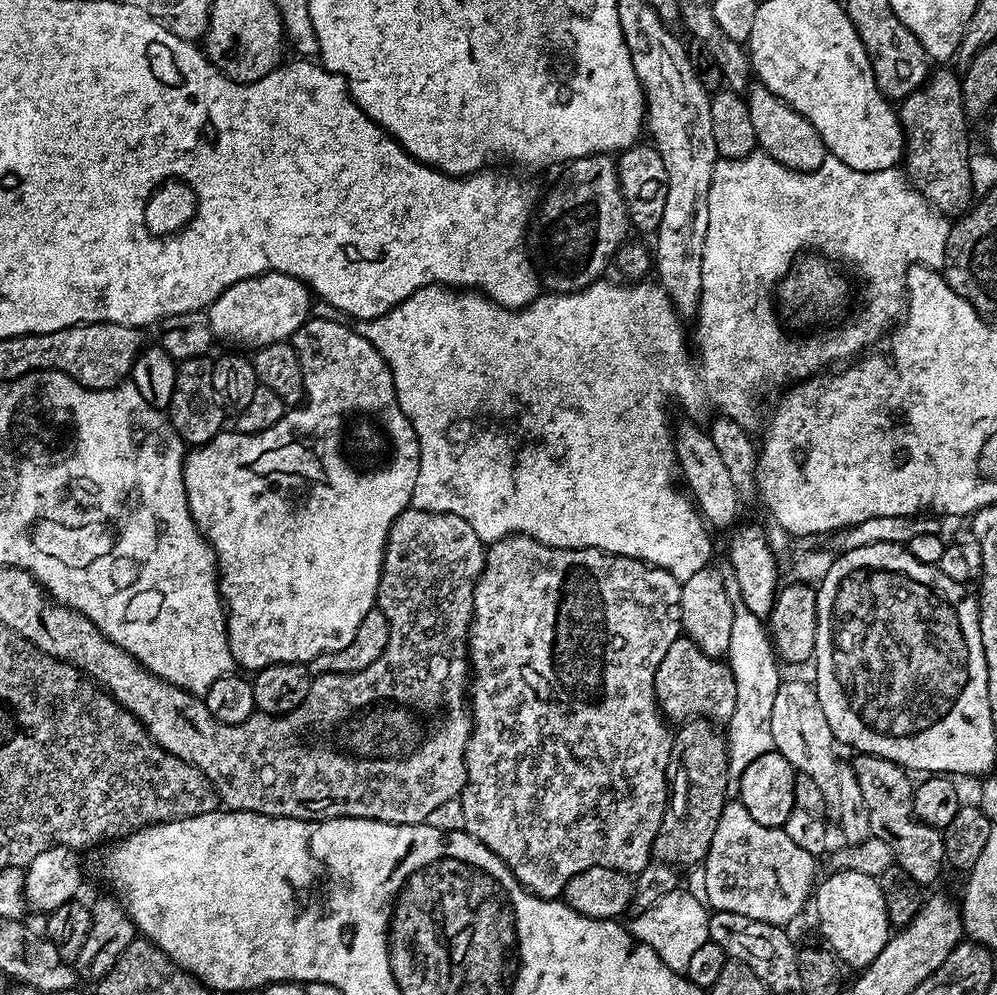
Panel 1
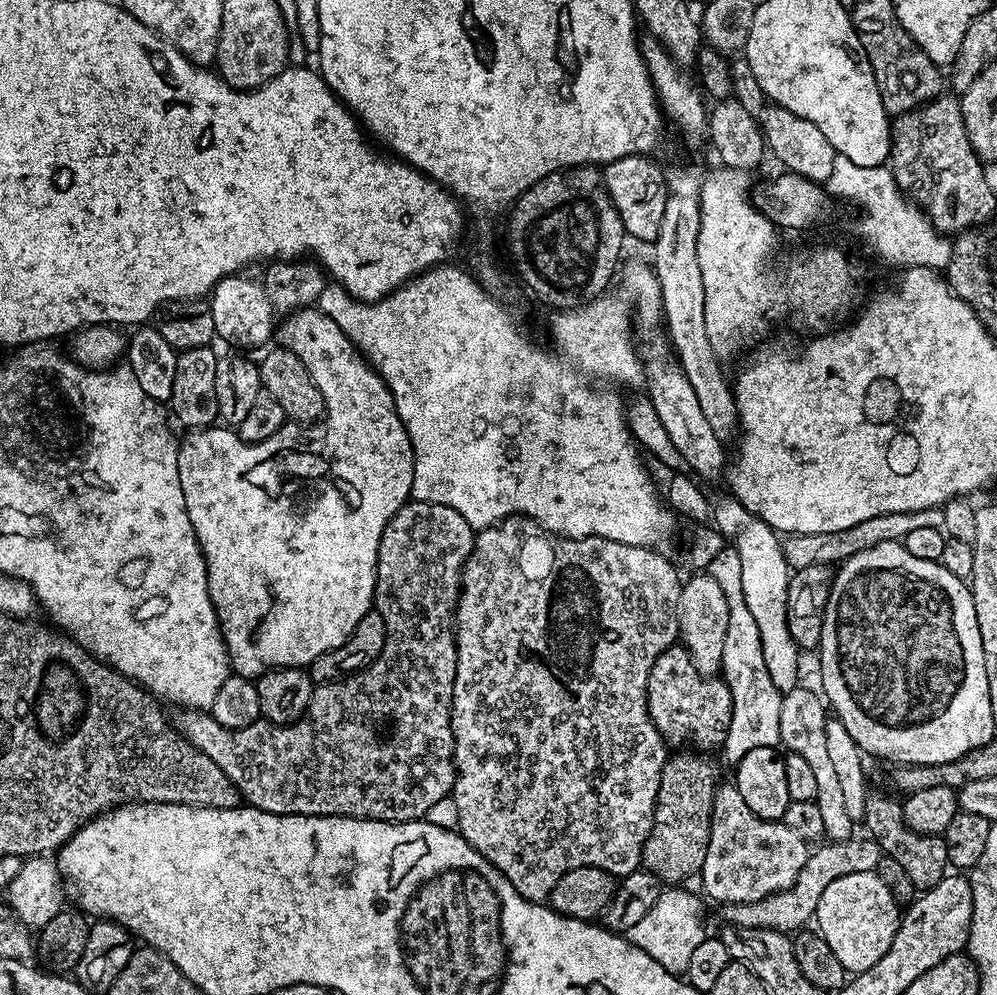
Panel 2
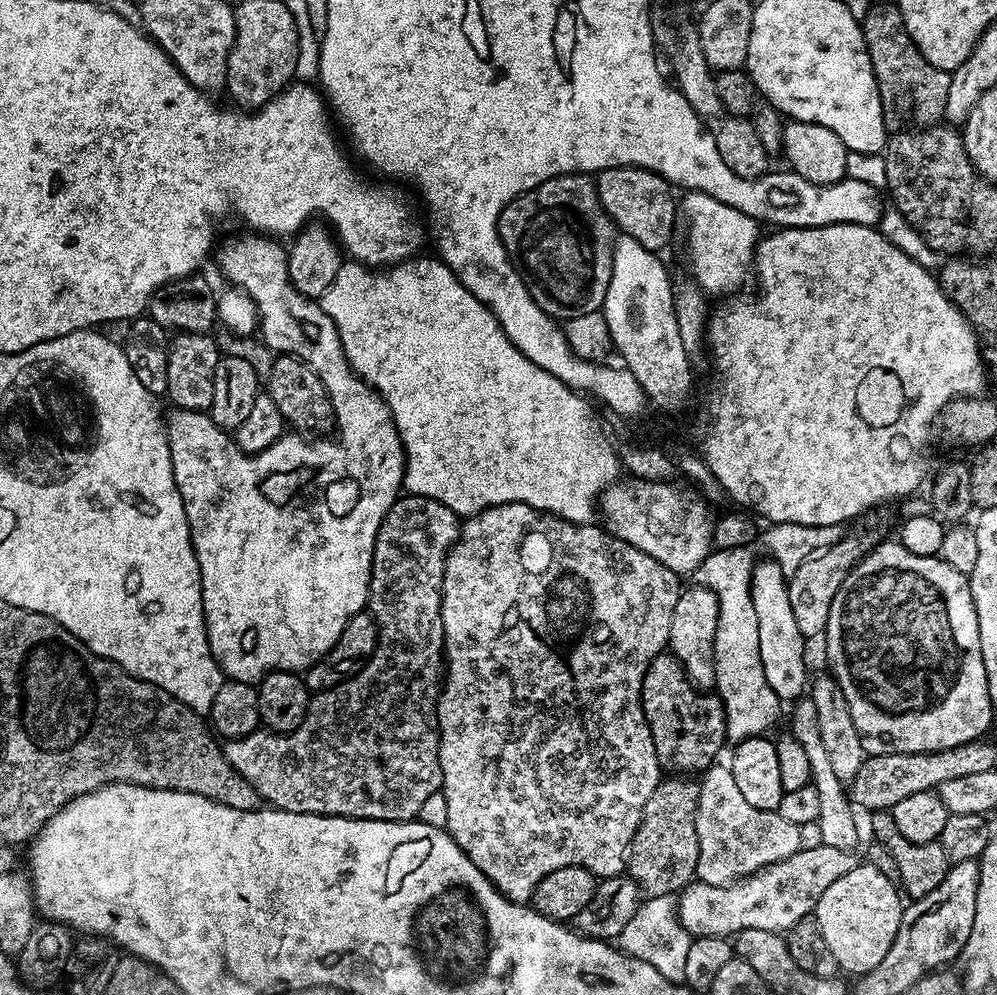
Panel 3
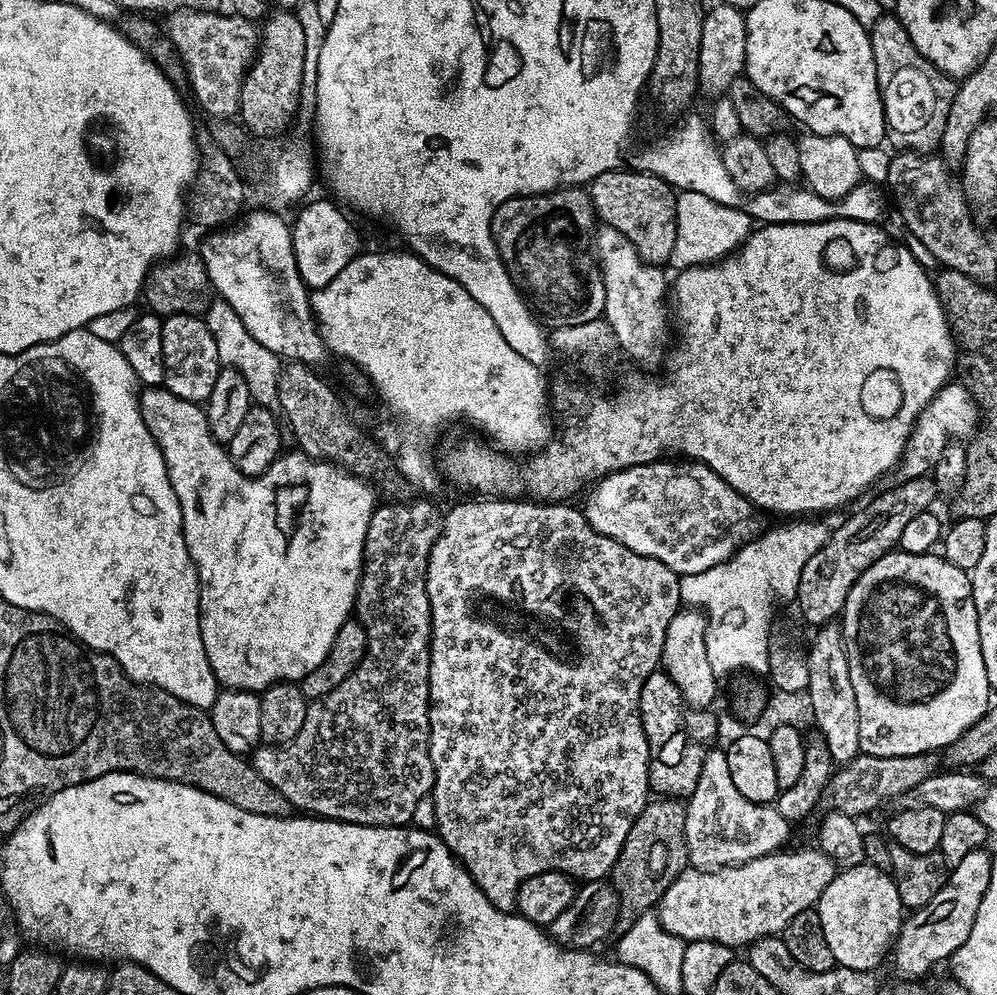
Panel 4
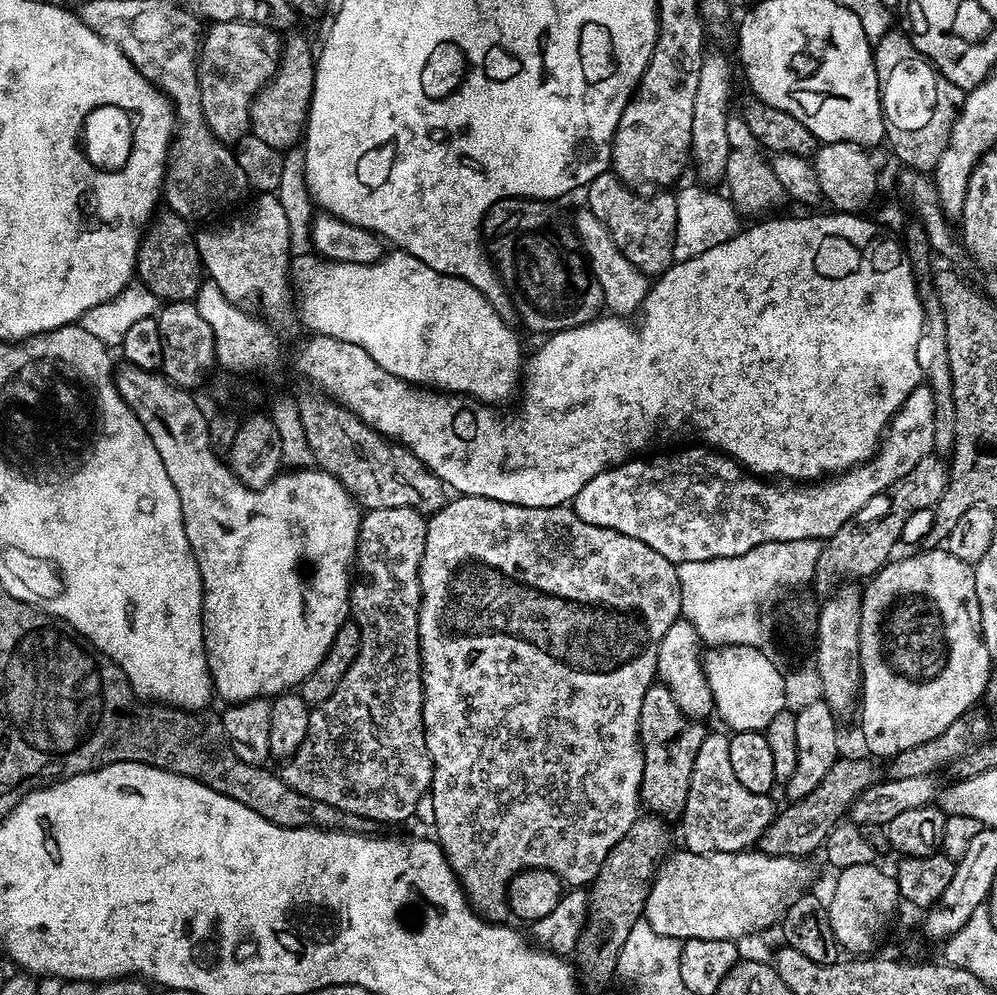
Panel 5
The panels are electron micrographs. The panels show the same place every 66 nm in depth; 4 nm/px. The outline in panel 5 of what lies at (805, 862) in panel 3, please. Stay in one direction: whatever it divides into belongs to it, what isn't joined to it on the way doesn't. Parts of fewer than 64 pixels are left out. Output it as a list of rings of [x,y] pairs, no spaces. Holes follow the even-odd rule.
[[[759,850],[710,854],[679,851],[673,851],[653,875],[652,889],[644,903],[643,919],[648,920],[658,934],[666,934],[681,942],[698,938],[737,941],[743,935],[770,927],[783,917],[788,905],[801,895],[802,890],[807,889],[804,887],[812,876],[811,870],[804,865],[807,863],[794,856],[778,858]]]

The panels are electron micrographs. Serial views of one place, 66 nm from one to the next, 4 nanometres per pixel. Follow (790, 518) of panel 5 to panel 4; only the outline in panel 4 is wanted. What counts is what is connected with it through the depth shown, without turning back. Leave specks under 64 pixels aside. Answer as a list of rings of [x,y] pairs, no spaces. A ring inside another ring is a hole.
[[[949,382],[940,389],[939,394],[935,396],[931,402],[920,412],[920,416],[916,419],[915,426],[912,427],[912,433],[908,439],[908,445],[904,447],[904,455],[898,465],[899,479],[901,481],[913,480],[919,476],[928,476],[933,471],[935,463],[941,457],[942,450],[948,444],[953,442],[964,442],[975,433],[978,427],[978,409],[975,400],[973,400],[968,389],[960,382]],[[665,458],[653,464],[635,464],[599,477],[591,488],[588,501],[582,504],[588,525],[598,530],[598,534],[606,534],[606,538],[614,538],[638,554],[658,558],[679,577],[702,574],[702,570],[710,570],[710,566],[729,560],[762,528],[751,501],[710,470],[708,464],[699,464],[696,460]]]

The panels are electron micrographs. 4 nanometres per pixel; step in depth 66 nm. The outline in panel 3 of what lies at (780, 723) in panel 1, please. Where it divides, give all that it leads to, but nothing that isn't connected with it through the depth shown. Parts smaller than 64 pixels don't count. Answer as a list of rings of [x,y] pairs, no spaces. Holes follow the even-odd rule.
[[[801,698],[795,701],[792,712],[792,728],[790,734],[802,742],[806,749],[806,755],[810,758],[810,770],[812,771],[812,783],[818,790],[818,818],[816,819],[815,831],[820,831],[819,843],[826,846],[835,846],[837,850],[853,850],[860,840],[860,828],[856,825],[857,809],[854,807],[846,784],[838,780],[830,766],[829,755],[822,744],[822,735],[818,728],[818,713],[814,708],[814,702],[810,698]]]

